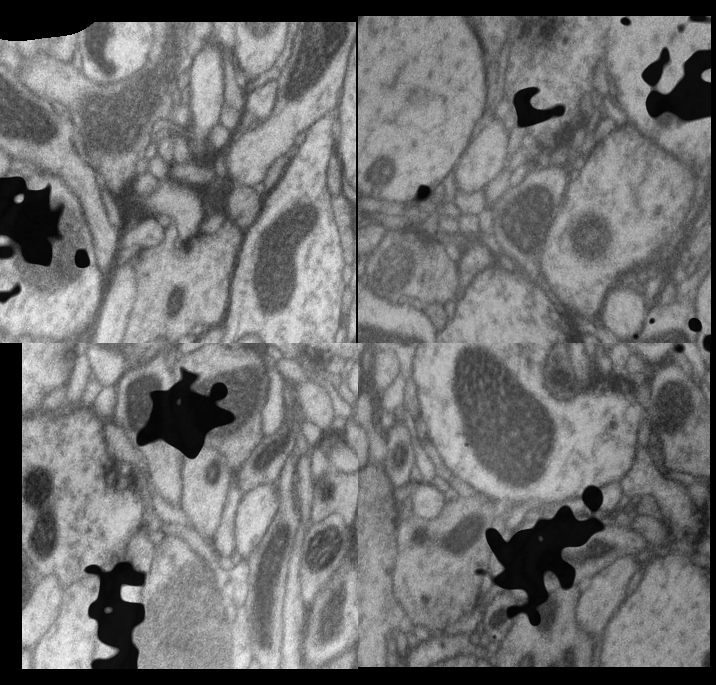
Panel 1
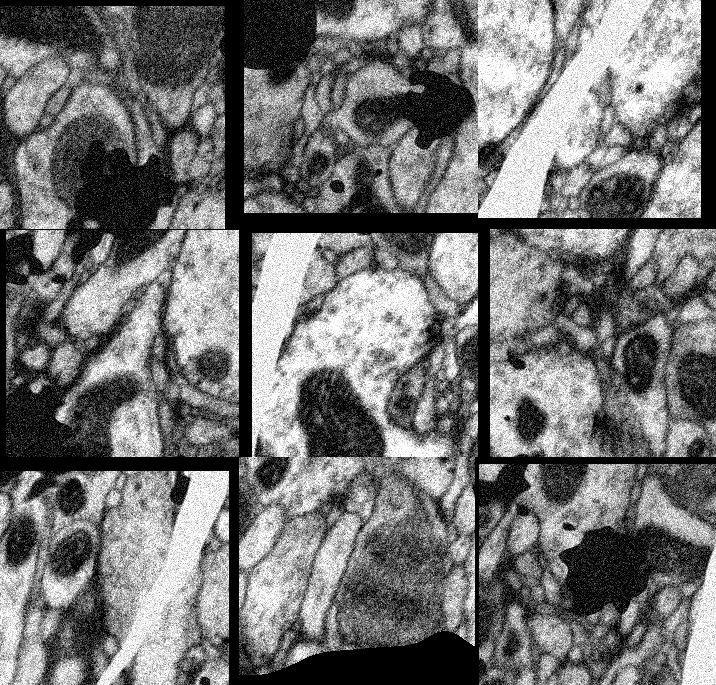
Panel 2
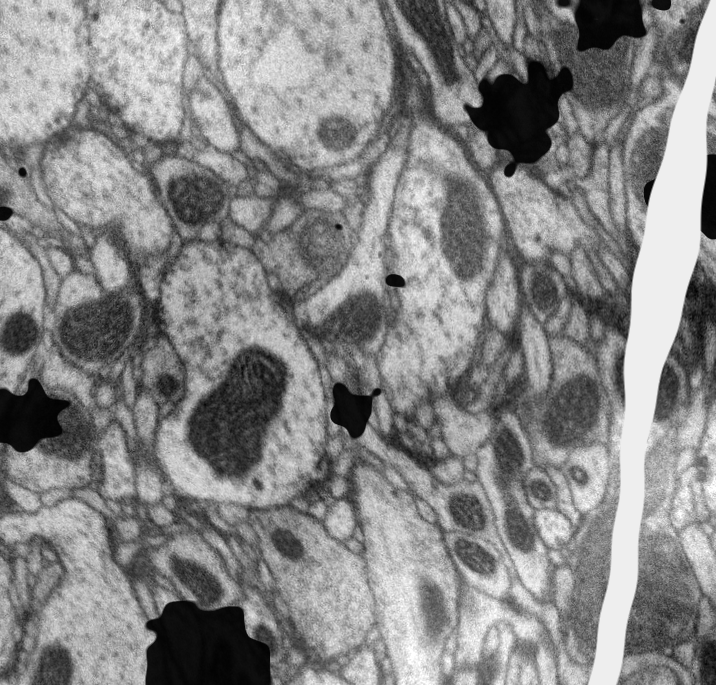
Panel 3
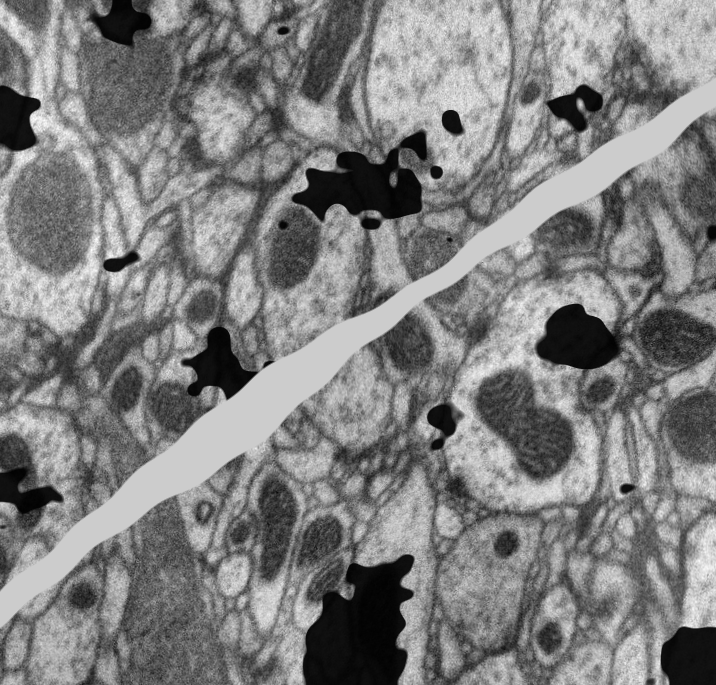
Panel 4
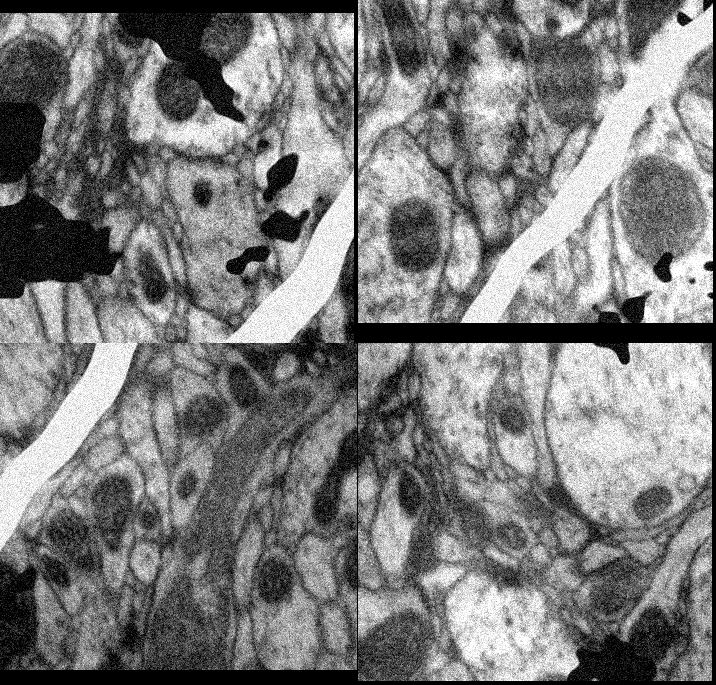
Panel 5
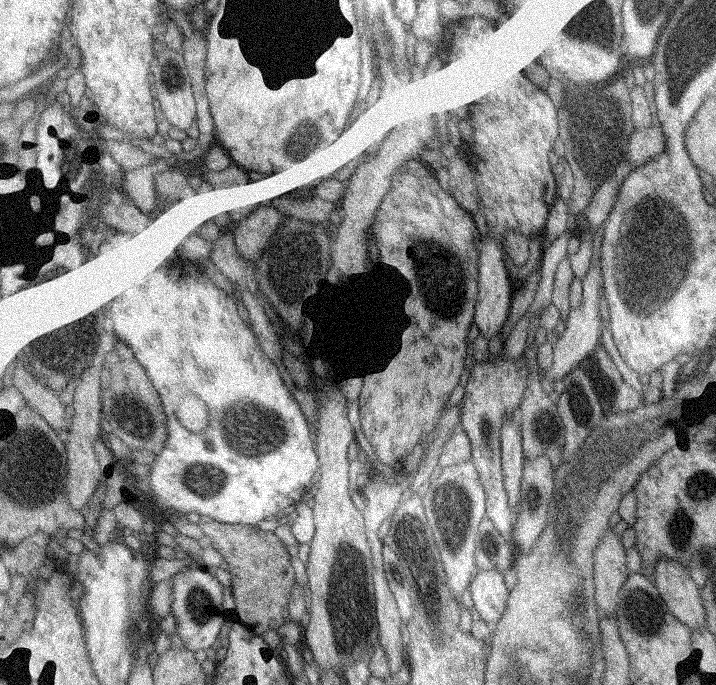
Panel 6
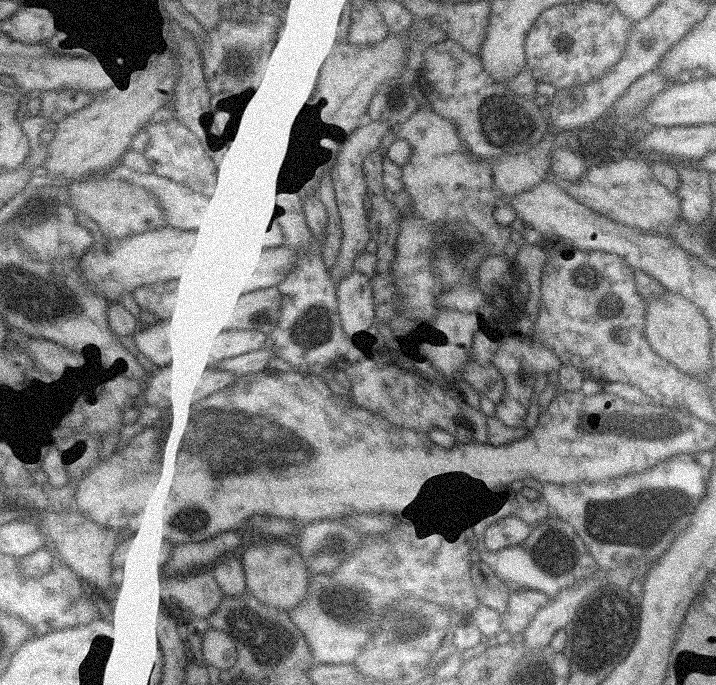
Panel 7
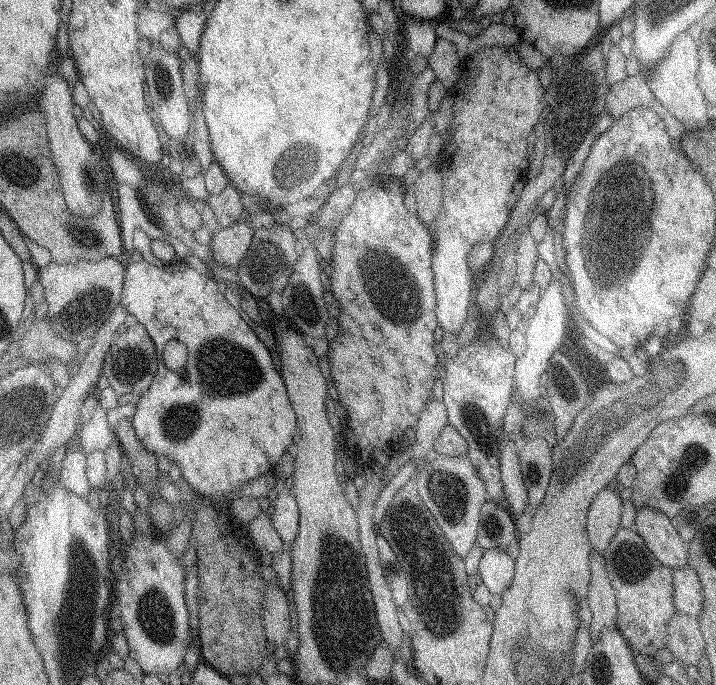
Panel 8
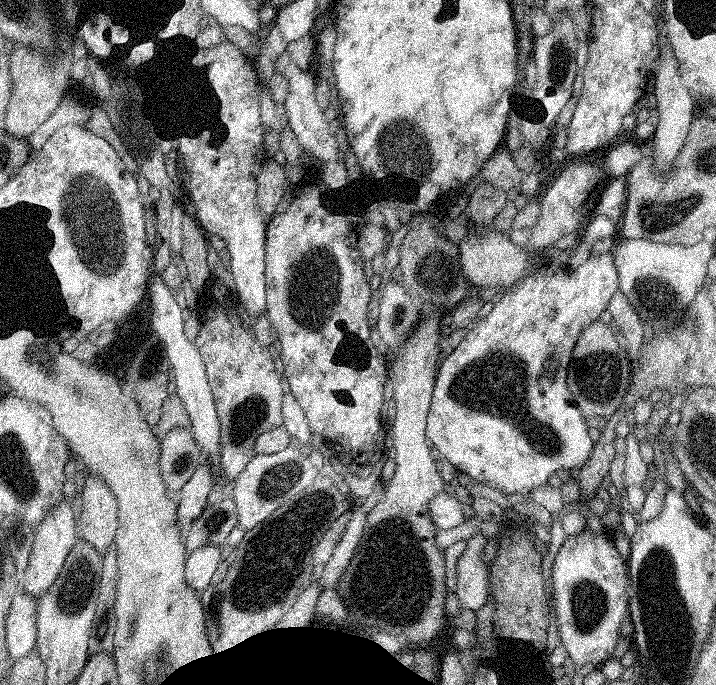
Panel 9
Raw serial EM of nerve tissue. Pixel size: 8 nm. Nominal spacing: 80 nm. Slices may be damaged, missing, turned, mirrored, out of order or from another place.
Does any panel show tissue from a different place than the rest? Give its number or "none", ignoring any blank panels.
7

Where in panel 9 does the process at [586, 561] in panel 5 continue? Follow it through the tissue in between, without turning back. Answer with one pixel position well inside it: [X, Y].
[491, 261]

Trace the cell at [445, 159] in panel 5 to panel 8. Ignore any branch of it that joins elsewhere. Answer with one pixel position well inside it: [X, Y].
[426, 196]

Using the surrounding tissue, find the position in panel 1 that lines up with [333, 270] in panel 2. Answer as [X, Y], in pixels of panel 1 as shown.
[461, 268]

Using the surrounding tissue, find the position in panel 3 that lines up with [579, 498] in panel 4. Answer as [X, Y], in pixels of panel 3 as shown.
[195, 489]

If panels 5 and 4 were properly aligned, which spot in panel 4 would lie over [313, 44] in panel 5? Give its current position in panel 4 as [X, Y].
[412, 418]

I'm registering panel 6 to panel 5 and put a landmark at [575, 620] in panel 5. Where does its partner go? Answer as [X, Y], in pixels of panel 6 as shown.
[265, 326]

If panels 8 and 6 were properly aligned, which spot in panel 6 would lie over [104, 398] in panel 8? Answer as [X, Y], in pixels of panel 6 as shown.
[111, 452]

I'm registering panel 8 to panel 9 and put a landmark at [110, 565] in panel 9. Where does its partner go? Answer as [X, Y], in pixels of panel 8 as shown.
[592, 549]

